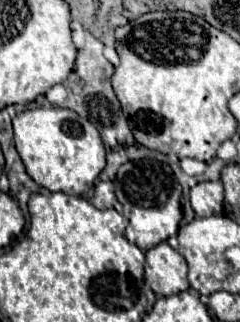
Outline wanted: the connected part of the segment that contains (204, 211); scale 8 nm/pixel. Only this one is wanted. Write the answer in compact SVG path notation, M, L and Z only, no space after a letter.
M199 182L191 188L191 206L197 216L213 216L223 212L223 184Z

